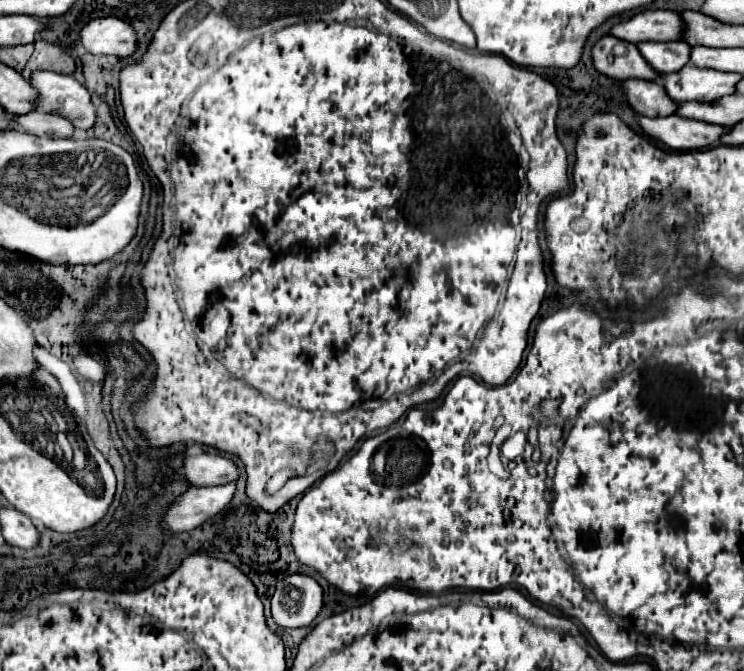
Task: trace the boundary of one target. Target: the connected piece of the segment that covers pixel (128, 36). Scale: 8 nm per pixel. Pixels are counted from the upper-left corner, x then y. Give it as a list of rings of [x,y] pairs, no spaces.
[[[116,17],[88,21],[80,31],[80,41],[88,53],[130,57],[136,49],[134,29]]]

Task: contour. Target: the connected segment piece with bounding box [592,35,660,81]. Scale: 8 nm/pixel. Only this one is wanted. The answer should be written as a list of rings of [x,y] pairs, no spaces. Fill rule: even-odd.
[[[602,37],[594,49],[592,49],[592,57],[594,57],[594,67],[618,81],[626,81],[626,79],[644,79],[644,81],[658,81],[660,75],[658,71],[654,71],[638,53],[638,47],[634,43],[626,43],[628,53],[624,57],[614,55],[614,47],[620,43],[618,37]]]

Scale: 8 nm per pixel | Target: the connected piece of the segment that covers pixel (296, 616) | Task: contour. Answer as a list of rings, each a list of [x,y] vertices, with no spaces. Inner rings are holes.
[[[292,573],[276,583],[272,617],[280,627],[308,627],[322,607],[322,587],[316,579]]]

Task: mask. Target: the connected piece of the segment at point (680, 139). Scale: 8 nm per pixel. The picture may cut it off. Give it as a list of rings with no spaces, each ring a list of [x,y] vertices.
[[[640,115],[638,121],[648,135],[660,139],[670,149],[678,149],[678,151],[720,145],[720,137],[728,131],[728,127],[694,121],[680,115],[658,117],[658,119],[646,119]]]

